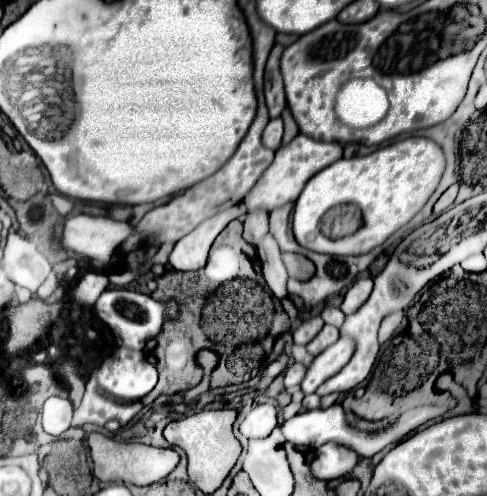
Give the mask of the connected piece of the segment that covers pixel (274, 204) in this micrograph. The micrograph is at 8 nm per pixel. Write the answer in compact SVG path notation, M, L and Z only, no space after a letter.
M298 134L290 144L280 146L272 164L264 170L264 174L260 176L260 180L254 184L252 192L248 192L248 196L244 196L242 204L246 206L248 212L254 210L264 210L264 212L272 212L272 208L282 208L288 202L296 202L296 198L300 196L300 192L304 190L306 182L318 174L320 170L324 170L326 166L330 166L332 162L342 158L342 146L336 142L320 142L320 140L312 140L304 134Z

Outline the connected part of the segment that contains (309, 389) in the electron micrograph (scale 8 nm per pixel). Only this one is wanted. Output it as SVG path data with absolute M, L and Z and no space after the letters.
M340 336L338 342L334 342L322 354L318 354L314 358L314 362L308 366L306 378L302 382L302 392L304 394L316 392L316 388L324 380L334 376L342 366L348 364L348 360L352 358L354 350L356 350L356 342L350 336Z

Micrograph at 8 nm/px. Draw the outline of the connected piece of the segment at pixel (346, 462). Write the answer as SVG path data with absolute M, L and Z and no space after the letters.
M328 442L318 449L314 462L312 462L312 474L320 480L334 480L350 474L354 466L360 462L359 455L343 446L334 442Z

